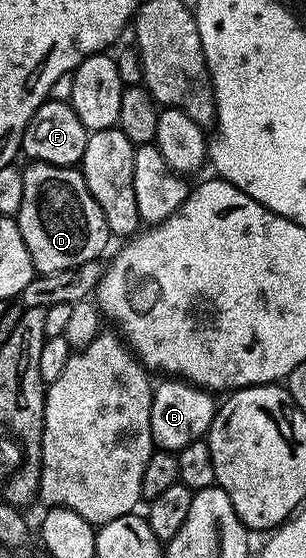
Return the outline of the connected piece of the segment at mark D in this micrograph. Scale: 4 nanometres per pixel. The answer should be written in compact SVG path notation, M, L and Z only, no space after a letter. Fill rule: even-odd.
M39 161L27 166L22 169L24 203L20 203L16 220L35 270L55 273L99 260L106 244L112 241L112 234L106 225L104 211L100 211L96 199L92 199L81 172L68 165L49 165Z

